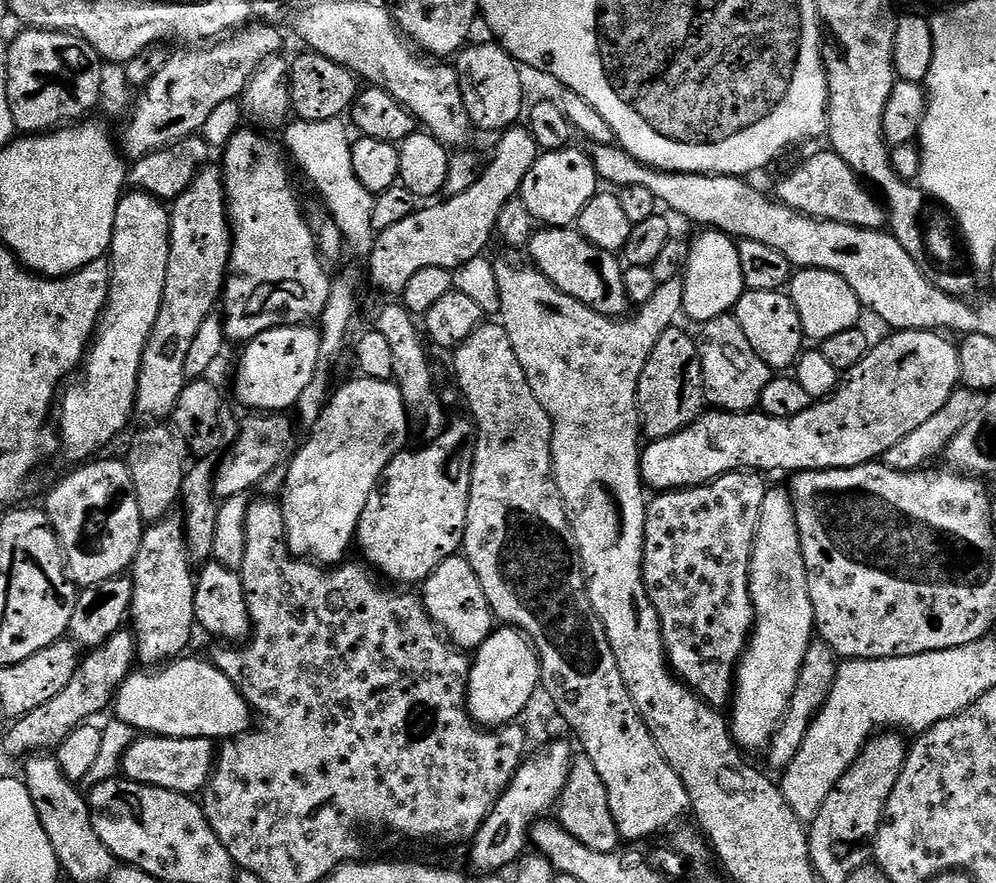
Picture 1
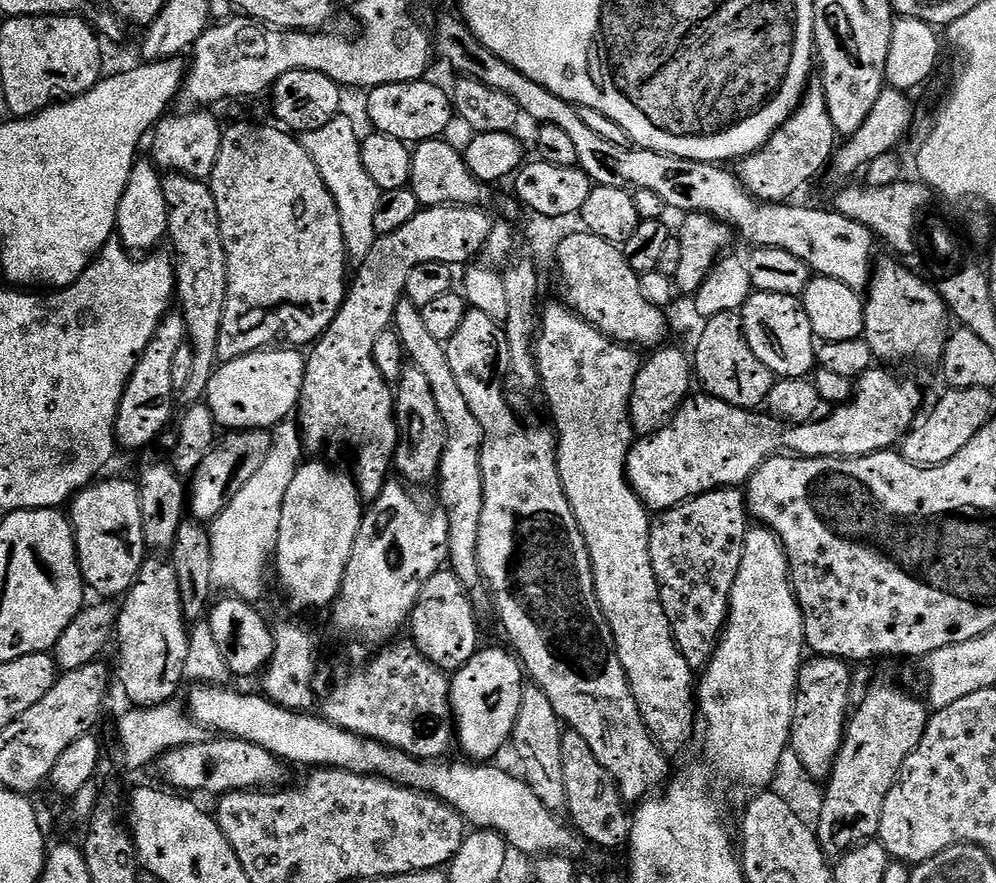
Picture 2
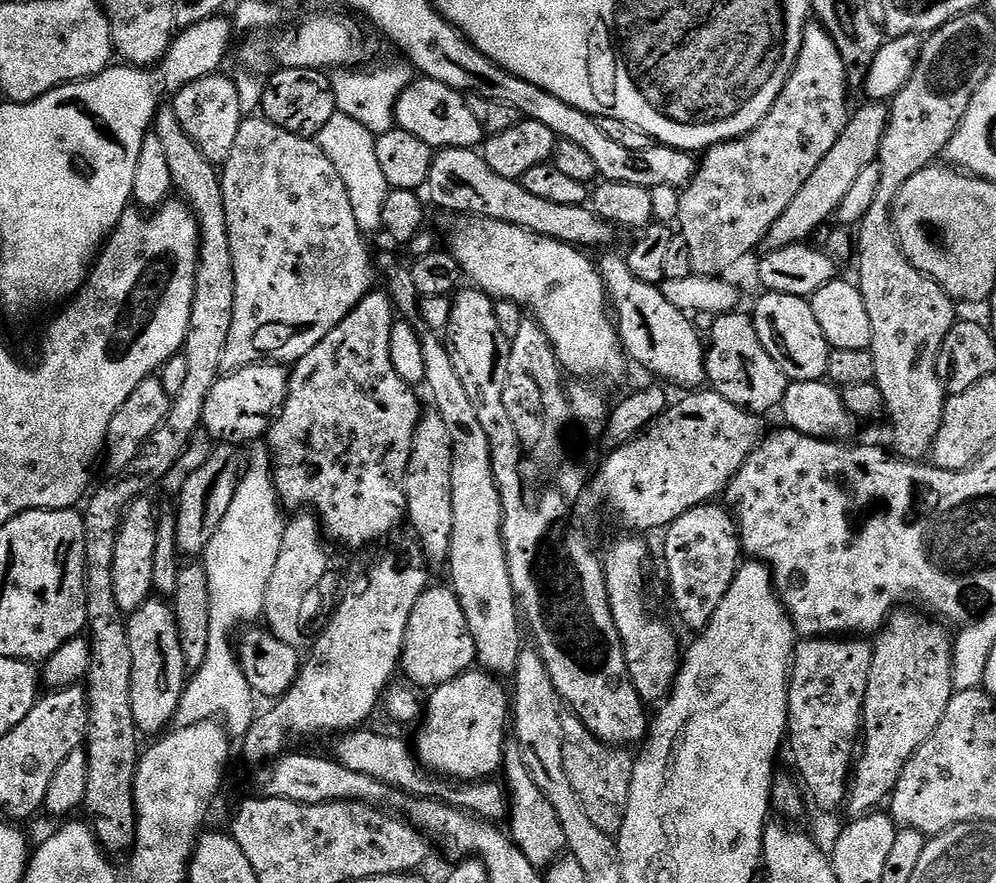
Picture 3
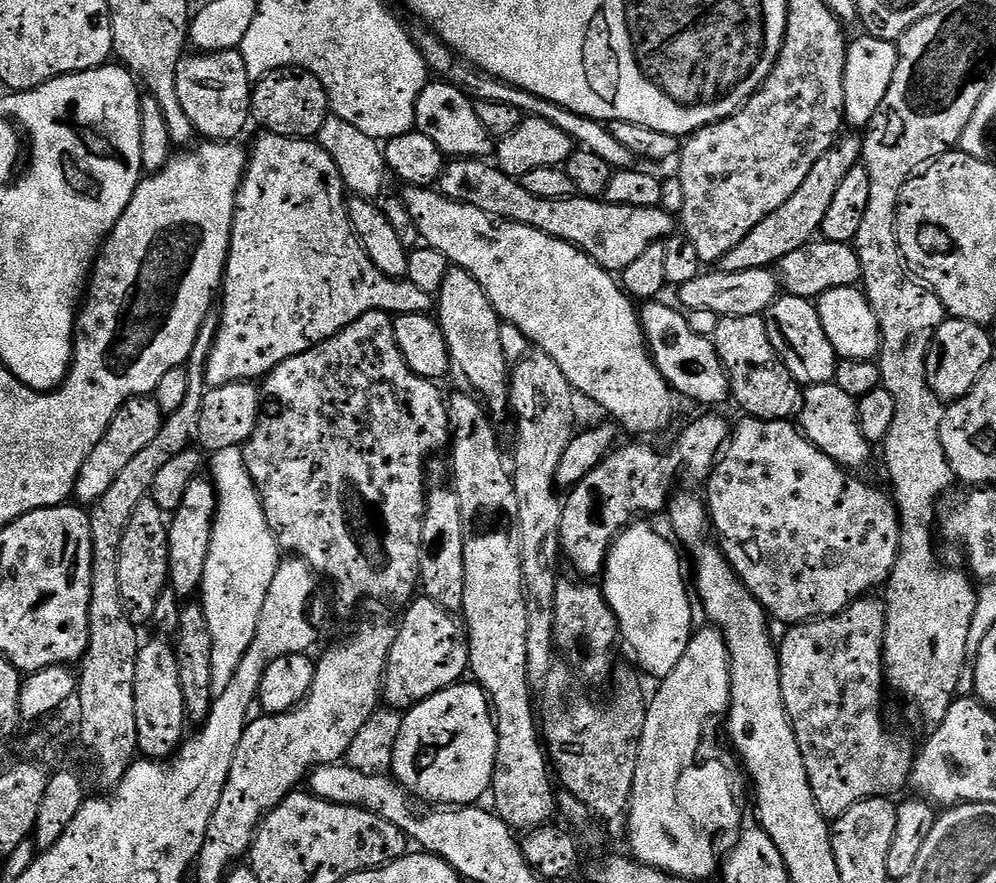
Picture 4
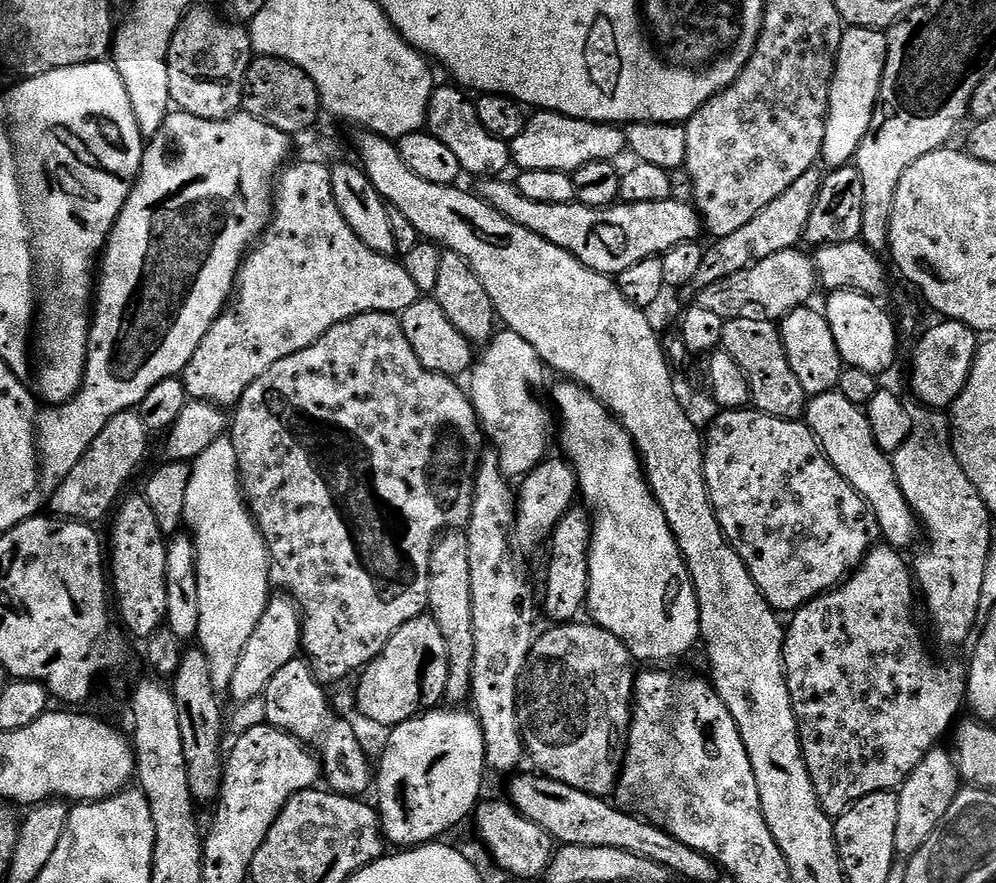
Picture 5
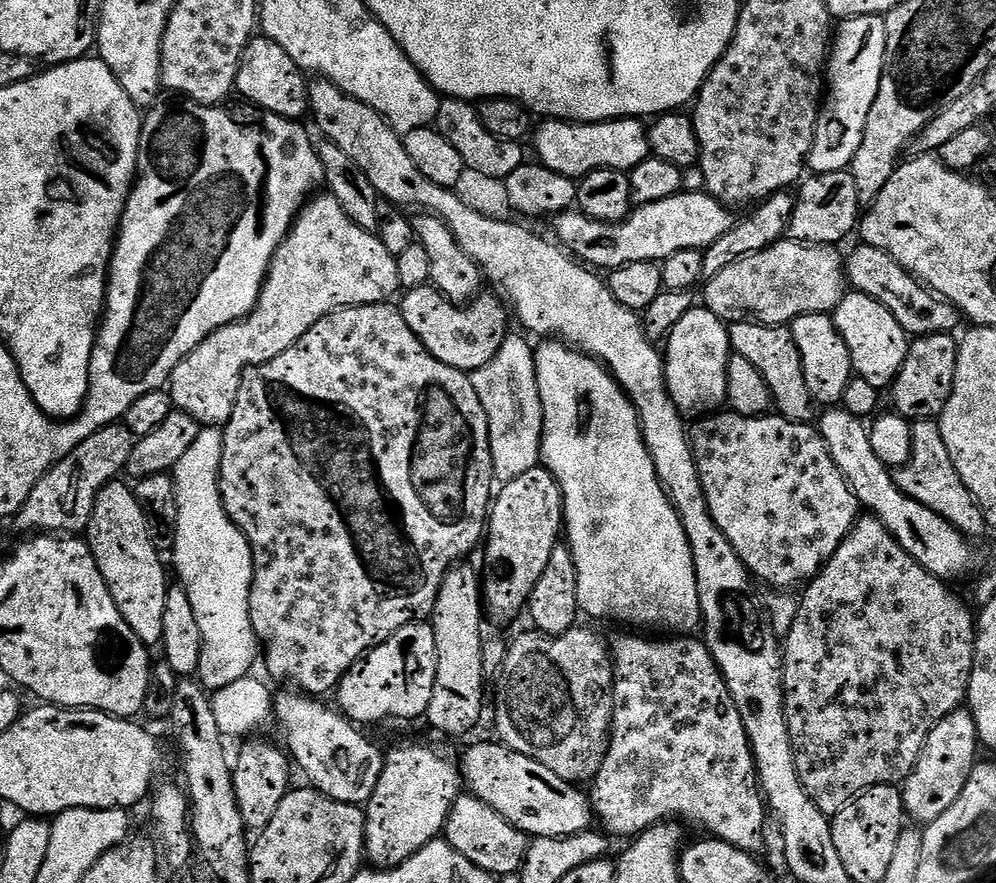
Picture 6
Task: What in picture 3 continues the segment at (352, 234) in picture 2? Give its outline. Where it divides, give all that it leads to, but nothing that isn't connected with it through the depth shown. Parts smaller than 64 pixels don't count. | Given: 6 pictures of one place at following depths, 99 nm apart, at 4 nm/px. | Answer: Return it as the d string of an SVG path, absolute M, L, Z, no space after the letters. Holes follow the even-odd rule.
M336 112L317 133L316 141L346 184L354 218L360 230L366 234L378 232L381 229L382 205L386 202L390 189L382 166L379 165L375 135L349 115Z

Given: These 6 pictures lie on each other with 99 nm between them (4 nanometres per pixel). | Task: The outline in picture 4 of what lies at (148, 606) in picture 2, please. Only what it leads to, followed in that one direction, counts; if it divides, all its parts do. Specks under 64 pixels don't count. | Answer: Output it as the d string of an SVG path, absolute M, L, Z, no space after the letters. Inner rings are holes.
M155 638L141 643L138 654L138 666L134 670L134 715L138 717L138 746L147 759L167 761L185 739L184 724L186 713L182 698L182 682L178 682L178 662L176 649L167 639Z

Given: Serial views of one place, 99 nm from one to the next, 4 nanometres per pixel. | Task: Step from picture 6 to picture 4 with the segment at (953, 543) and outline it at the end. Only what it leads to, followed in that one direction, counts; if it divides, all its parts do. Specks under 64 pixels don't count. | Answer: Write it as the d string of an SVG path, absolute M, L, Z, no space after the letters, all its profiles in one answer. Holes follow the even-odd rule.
M813 384L805 387L800 404L799 427L808 441L823 450L831 460L848 470L860 470L872 456L873 445L860 429L860 409L857 397L846 394L842 386L831 384Z

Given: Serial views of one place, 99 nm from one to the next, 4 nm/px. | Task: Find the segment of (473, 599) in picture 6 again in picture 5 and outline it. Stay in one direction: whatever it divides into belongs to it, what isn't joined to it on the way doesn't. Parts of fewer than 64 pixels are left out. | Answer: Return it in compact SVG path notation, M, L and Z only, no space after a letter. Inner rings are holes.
M448 530L437 540L430 558L427 611L436 619L442 636L446 638L450 670L444 695L452 702L467 701L472 695L474 666L474 606L470 590L470 542L467 531Z

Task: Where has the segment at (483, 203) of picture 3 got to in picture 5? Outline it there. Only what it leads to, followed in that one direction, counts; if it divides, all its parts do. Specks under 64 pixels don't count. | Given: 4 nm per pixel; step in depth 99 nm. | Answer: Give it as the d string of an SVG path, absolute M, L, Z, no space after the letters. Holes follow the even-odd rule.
M488 178L478 189L479 195L487 203L491 204L497 212L500 212L508 220L513 220L518 226L526 226L534 234L549 240L554 246L565 248L571 256L576 256L590 270L600 272L604 276L619 277L622 270L634 266L651 256L661 257L674 246L691 240L699 241L700 223L702 217L692 204L678 202L677 200L663 200L662 202L638 202L637 204L625 204L615 202L607 208L591 208L579 202L571 204L547 204L546 202L534 202L526 198L516 189L515 183L499 184L499 179Z

